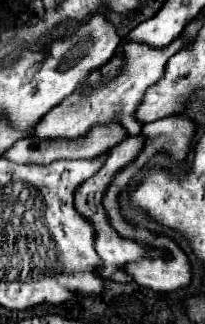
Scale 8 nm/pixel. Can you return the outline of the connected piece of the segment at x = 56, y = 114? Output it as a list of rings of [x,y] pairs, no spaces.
[[[182,37],[164,49],[152,49],[152,47],[140,45],[140,43],[124,45],[126,65],[124,65],[124,71],[116,79],[104,81],[102,77],[98,77],[100,73],[94,71],[90,75],[90,79],[86,79],[86,83],[82,83],[78,87],[78,91],[74,91],[58,107],[48,111],[48,115],[44,115],[42,123],[38,123],[28,137],[34,139],[34,143],[48,141],[48,139],[78,139],[78,137],[86,137],[92,127],[108,125],[114,121],[120,127],[124,127],[128,137],[140,135],[142,125],[138,125],[138,121],[134,119],[134,111],[136,111],[138,103],[142,101],[146,87],[154,85],[162,77],[166,61],[170,59],[170,55],[174,55],[178,49],[182,49],[182,45],[184,45]]]

